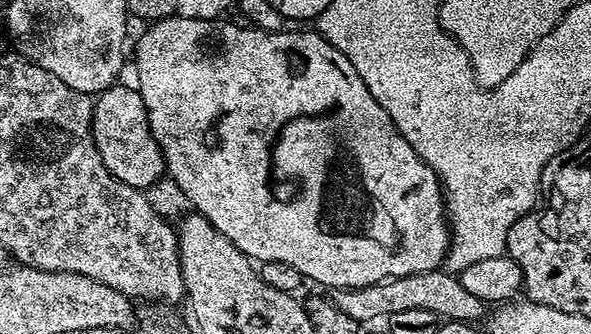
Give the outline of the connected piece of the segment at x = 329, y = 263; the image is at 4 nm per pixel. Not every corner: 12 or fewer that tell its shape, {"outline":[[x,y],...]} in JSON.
{"outline":[[318,30],[135,47],[176,189],[326,289],[436,270],[443,185]]}

